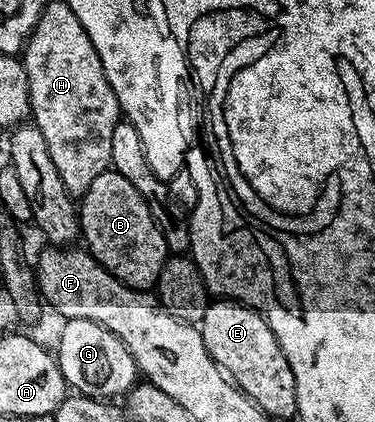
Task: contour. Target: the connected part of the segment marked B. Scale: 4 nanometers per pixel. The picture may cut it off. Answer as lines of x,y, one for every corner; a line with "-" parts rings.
112,171
99,174
80,198
79,233
83,241
85,237
83,245
89,254
111,276
132,289
152,290
159,279
159,271
163,271
170,256
143,195
139,195
123,175

